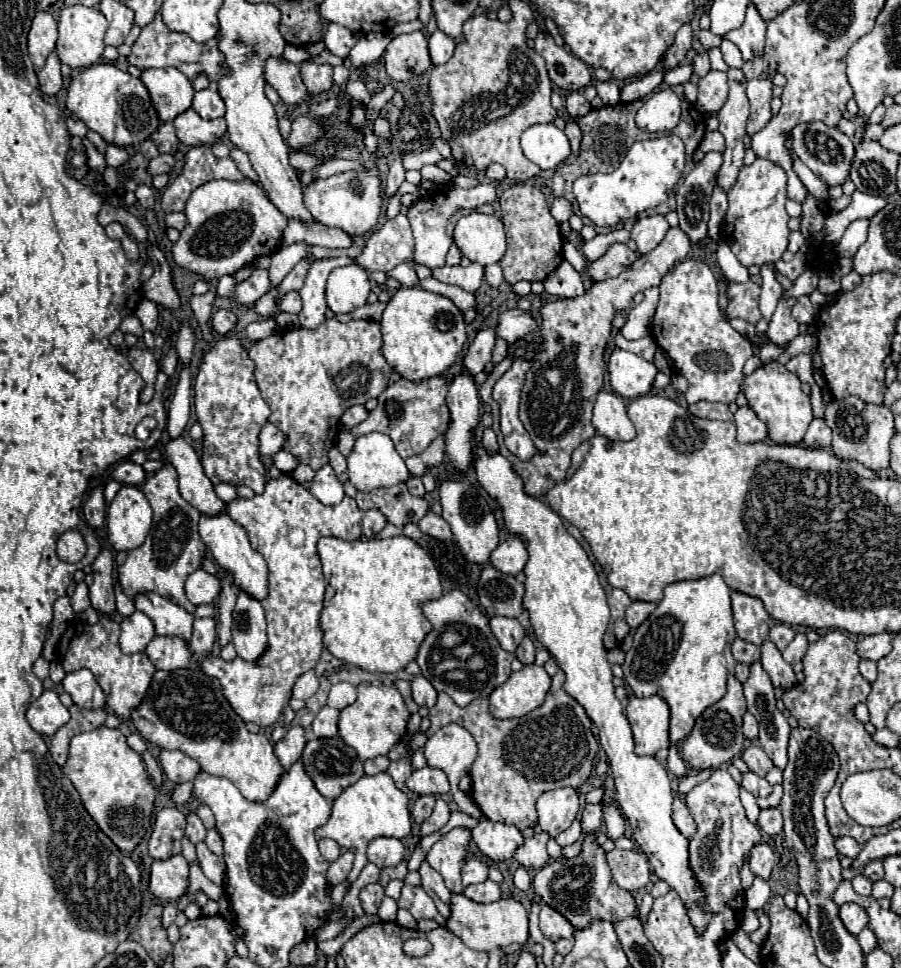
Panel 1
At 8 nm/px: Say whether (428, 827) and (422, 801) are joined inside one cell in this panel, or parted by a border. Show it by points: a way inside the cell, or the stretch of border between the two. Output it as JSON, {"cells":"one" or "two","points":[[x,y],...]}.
{"cells":"two","points":[[421,825],[431,816],[431,813],[435,808],[437,799],[439,798]]}

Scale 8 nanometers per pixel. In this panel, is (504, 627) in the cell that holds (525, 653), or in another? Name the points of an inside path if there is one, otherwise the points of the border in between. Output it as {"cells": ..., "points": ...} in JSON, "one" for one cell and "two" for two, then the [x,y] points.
{"cells":"two","points":[[514,654],[517,650],[517,647],[521,644],[521,641],[527,636]]}

